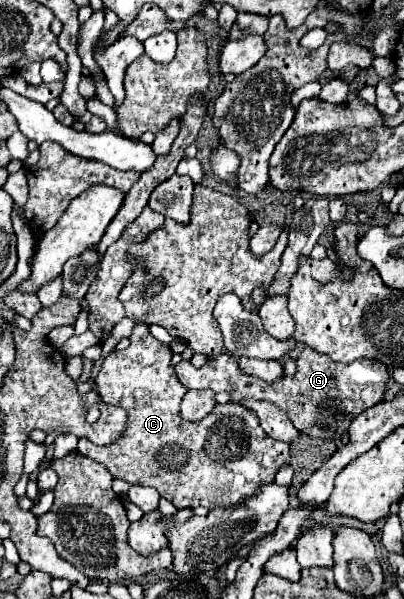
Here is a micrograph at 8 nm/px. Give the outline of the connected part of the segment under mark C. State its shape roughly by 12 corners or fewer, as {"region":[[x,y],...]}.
{"region":[[136,324],[94,380],[126,408],[114,478],[176,508],[234,506],[290,462],[256,414],[186,422],[170,346]]}

